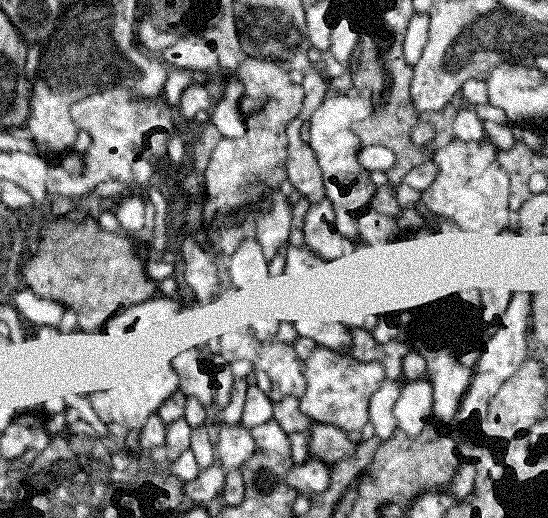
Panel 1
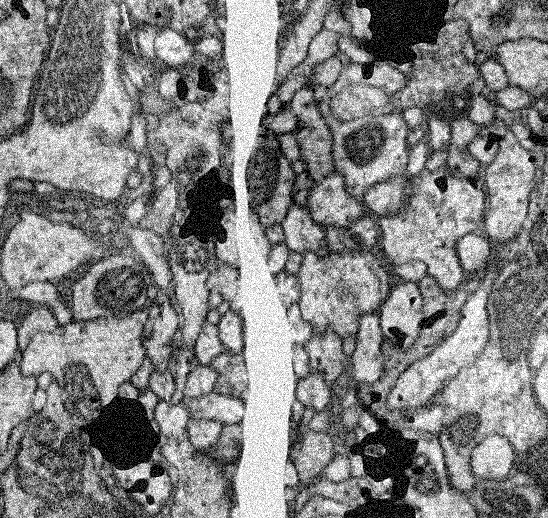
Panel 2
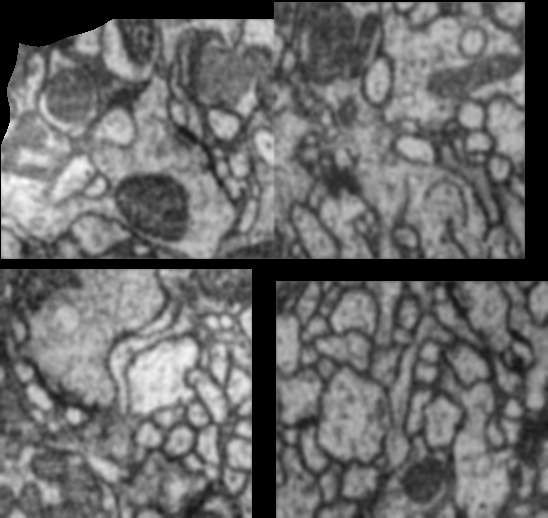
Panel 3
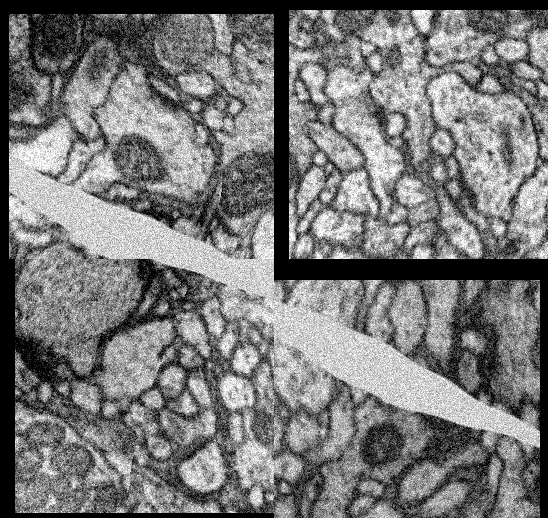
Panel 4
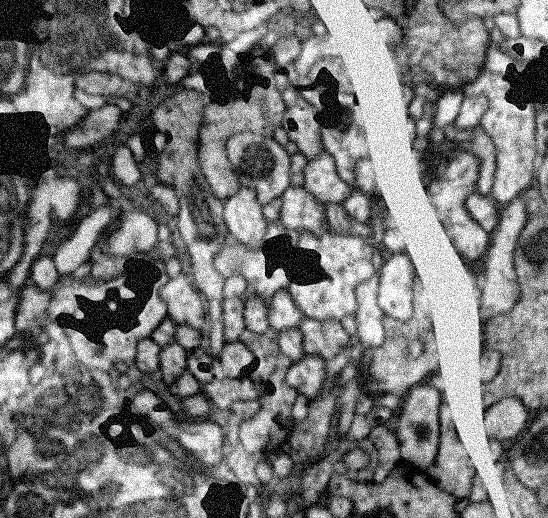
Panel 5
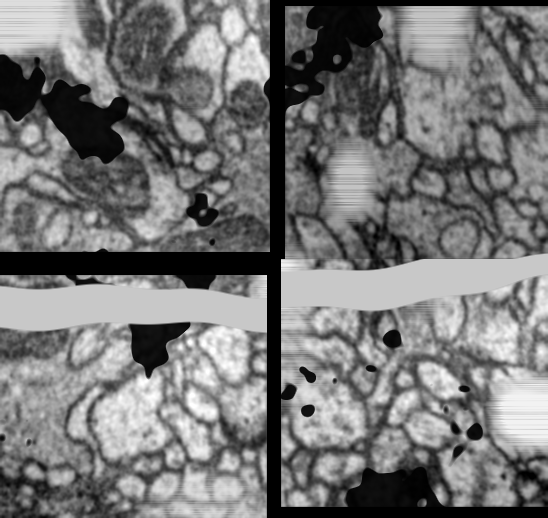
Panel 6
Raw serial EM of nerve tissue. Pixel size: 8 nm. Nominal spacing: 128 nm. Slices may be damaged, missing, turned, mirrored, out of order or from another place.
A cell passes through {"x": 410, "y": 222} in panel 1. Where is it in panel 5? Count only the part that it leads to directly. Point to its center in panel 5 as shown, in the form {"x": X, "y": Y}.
{"x": 473, "y": 140}

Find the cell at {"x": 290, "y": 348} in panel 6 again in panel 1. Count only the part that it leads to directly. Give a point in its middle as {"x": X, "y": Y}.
{"x": 287, "y": 333}

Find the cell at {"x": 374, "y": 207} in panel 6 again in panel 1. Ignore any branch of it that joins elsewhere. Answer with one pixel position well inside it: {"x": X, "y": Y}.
{"x": 338, "y": 150}

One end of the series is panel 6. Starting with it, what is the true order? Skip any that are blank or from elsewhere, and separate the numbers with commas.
6, 3, 4, 1, 5, 2

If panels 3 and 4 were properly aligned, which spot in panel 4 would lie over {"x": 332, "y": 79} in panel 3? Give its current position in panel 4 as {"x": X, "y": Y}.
{"x": 372, "y": 28}

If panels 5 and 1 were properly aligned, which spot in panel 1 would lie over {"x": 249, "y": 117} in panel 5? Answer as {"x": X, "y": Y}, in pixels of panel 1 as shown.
{"x": 262, "y": 157}

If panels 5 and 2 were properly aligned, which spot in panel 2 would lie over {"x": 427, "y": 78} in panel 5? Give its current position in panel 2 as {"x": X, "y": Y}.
{"x": 417, "y": 122}

